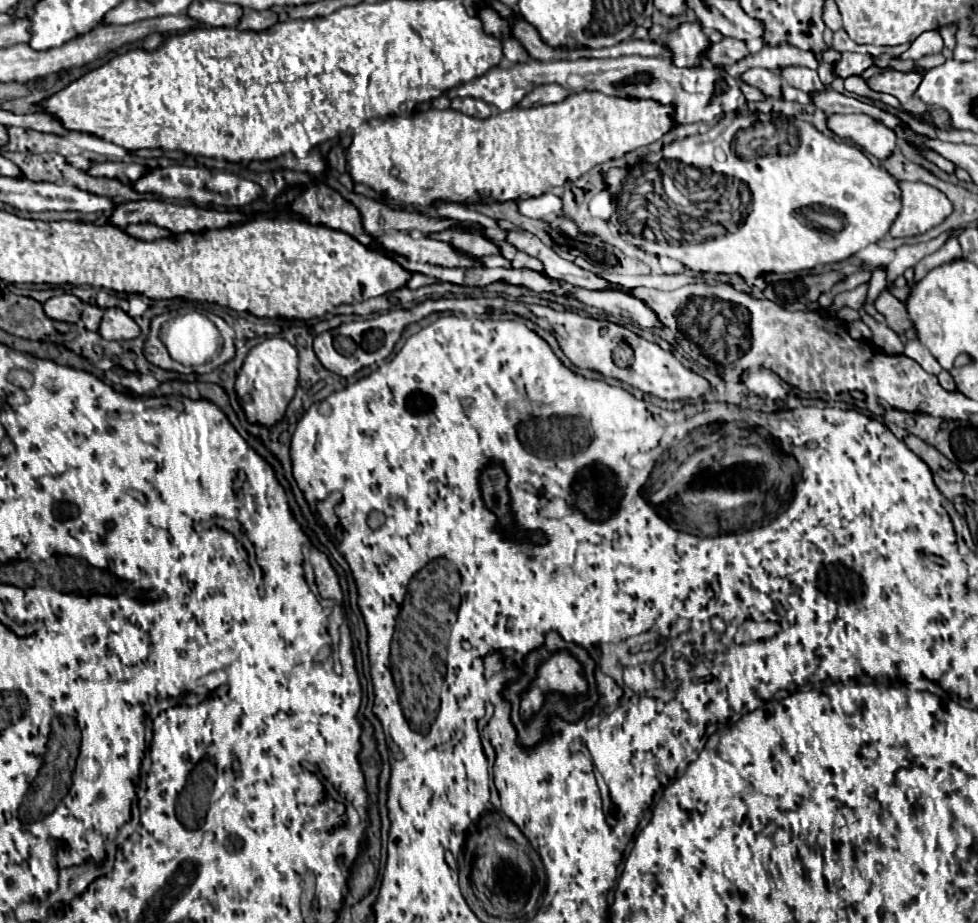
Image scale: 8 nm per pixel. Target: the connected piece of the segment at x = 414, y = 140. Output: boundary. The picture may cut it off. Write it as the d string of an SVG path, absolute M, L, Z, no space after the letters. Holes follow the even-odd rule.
M581 91L569 95L561 103L531 109L513 107L509 111L491 115L489 119L467 117L453 109L429 109L413 117L387 117L377 127L363 123L355 131L353 143L347 149L347 161L353 181L383 193L385 197L411 205L427 207L435 201L477 203L479 199L515 201L539 197L553 187L563 187L565 181L579 179L599 163L623 157L637 147L659 141L673 127L675 121L671 105L661 105L653 99L625 99L609 97L599 91ZM391 169L395 169L397 175L391 175Z

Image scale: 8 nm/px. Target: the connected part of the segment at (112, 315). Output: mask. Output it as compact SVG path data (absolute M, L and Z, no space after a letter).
M119 307L105 309L99 333L107 341L123 341L123 339L135 339L139 337L139 325Z

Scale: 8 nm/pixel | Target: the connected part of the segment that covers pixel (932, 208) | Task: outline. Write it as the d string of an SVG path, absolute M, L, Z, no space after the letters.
M899 181L901 211L893 221L891 237L911 237L933 229L937 223L949 217L953 205L941 191L919 181Z

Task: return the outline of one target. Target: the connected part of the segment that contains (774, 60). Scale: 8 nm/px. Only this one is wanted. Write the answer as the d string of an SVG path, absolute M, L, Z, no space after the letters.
M763 47L759 53L751 55L747 59L741 59L739 63L731 65L725 71L733 77L739 77L749 67L765 67L765 69L771 69L773 73L779 75L779 69L787 67L787 65L801 65L801 67L815 69L815 65L817 65L815 53L801 51L797 47L795 49L793 47Z

